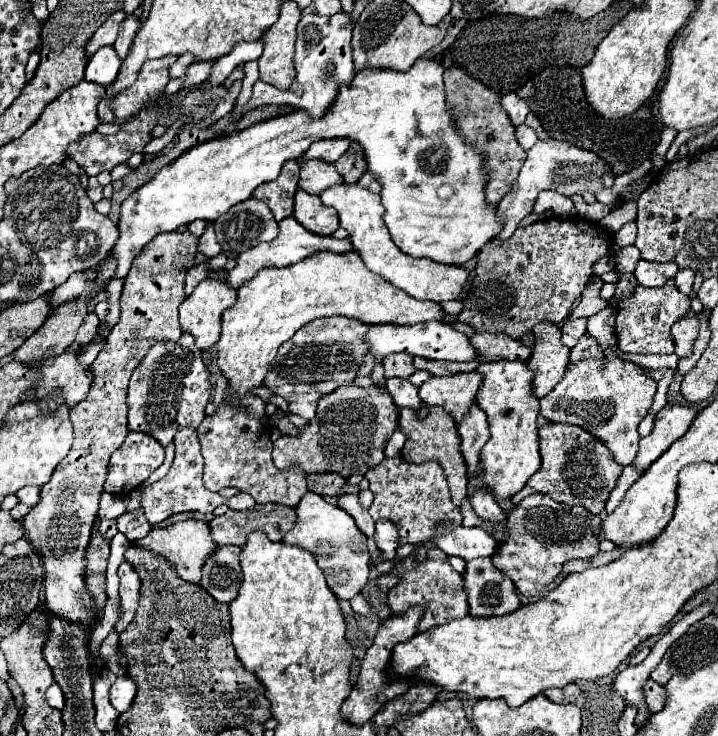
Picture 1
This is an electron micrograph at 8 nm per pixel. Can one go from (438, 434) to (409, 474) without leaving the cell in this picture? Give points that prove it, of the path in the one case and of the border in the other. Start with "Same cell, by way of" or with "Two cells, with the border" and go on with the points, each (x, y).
Two cells, with the border (400, 456), (404, 461), (413, 464), (436, 460), (443, 469), (452, 502), (459, 507)

